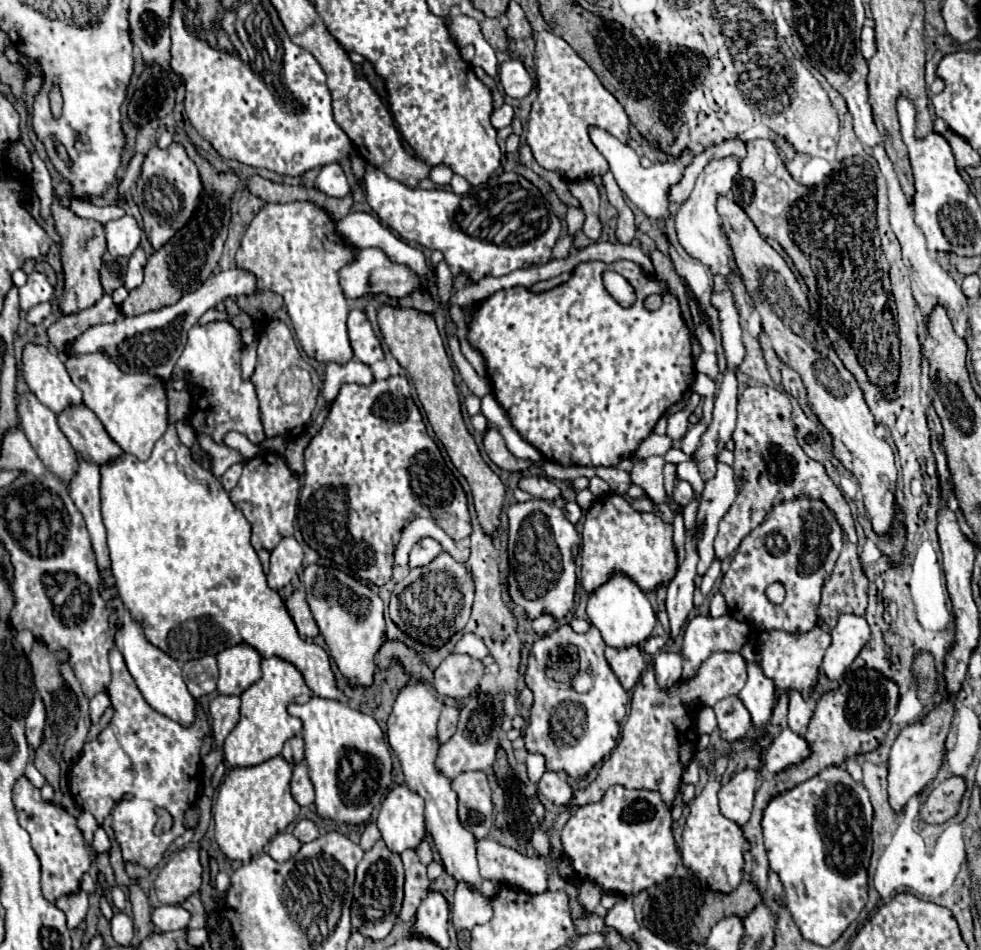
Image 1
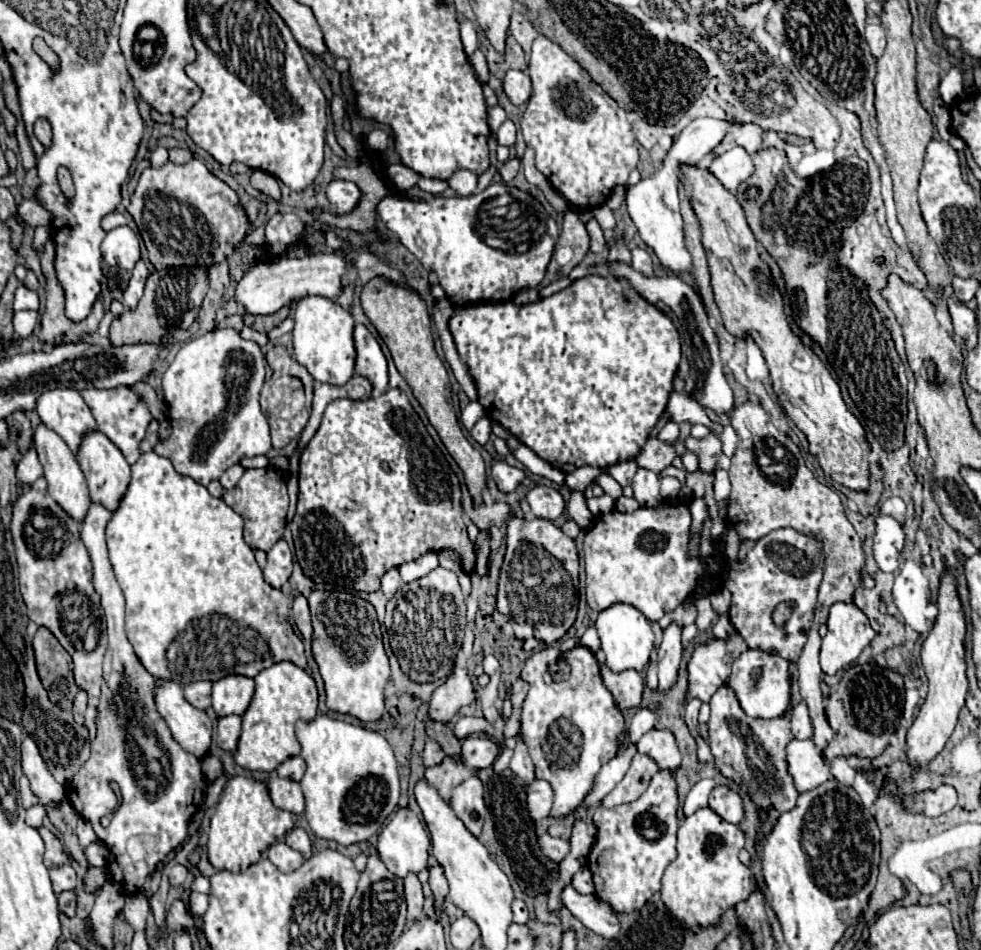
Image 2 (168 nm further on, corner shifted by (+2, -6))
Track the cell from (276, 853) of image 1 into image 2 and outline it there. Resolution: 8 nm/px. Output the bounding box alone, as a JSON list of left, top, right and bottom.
[268,843,304,873]

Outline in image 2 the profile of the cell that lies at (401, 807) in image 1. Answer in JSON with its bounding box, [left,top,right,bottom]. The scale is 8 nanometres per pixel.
[376,807,430,877]

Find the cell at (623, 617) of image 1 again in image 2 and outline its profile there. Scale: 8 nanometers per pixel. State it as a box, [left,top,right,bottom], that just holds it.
[594,603,654,671]

